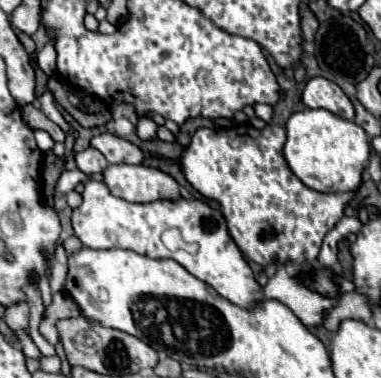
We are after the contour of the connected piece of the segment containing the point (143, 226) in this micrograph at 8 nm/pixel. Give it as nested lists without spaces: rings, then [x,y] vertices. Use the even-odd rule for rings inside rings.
[[[88,180],[82,192],[82,204],[72,214],[72,226],[74,226],[74,234],[82,240],[82,244],[94,250],[126,248],[154,260],[172,258],[178,264],[182,264],[192,276],[210,284],[222,298],[246,310],[250,310],[254,304],[264,300],[264,288],[256,282],[254,272],[248,266],[248,260],[244,258],[236,242],[230,238],[224,214],[212,208],[204,200],[180,196],[178,200],[156,200],[146,204],[132,204],[112,196],[102,182]],[[168,228],[178,228],[186,244],[196,244],[196,252],[194,254],[186,250],[170,252],[160,238],[162,232]]]

